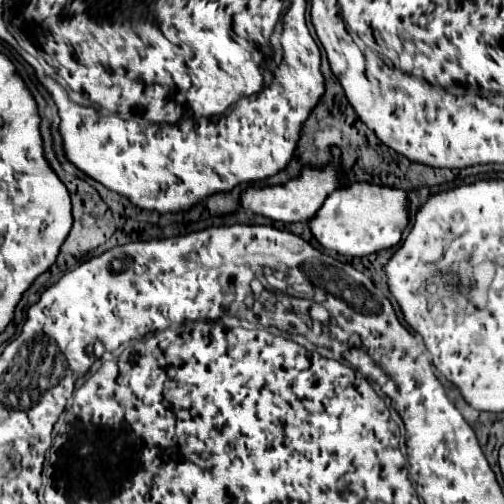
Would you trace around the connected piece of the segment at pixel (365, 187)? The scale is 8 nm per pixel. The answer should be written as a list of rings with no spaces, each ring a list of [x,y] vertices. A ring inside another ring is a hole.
[[[352,182],[346,190],[334,190],[326,198],[322,210],[318,210],[314,222],[310,222],[310,228],[326,250],[344,256],[366,256],[400,242],[400,234],[408,224],[406,204],[406,192],[402,190]]]

